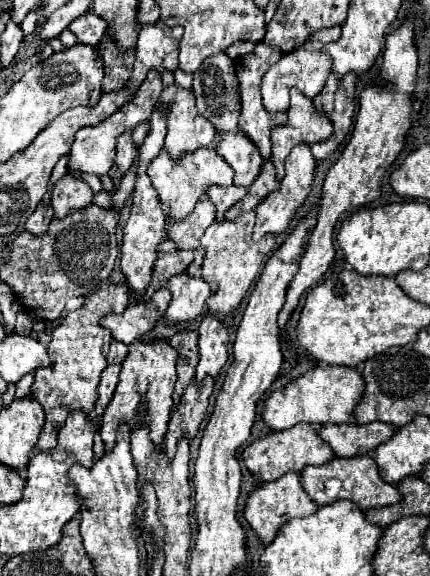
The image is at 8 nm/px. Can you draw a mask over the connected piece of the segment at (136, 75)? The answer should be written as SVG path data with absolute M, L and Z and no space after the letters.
M163 22L141 26L133 74L125 86L127 92L135 92L139 88L149 68L155 68L159 72L163 70L173 72L177 68L177 52L179 52L181 34L183 34L183 28L179 26L171 28Z

